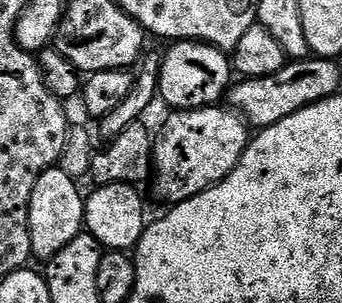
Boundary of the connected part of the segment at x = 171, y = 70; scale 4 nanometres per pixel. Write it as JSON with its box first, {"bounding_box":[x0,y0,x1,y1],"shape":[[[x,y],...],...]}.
{"bounding_box":[159,40,235,112],"shape":[[[177,40],[170,46],[173,47],[166,52],[165,59],[159,65],[160,101],[165,101],[173,112],[218,105],[226,97],[235,78],[230,55],[218,46],[210,46],[208,42]]]}

